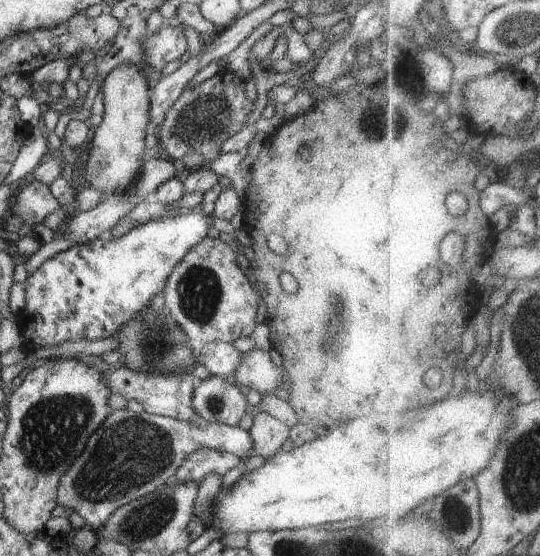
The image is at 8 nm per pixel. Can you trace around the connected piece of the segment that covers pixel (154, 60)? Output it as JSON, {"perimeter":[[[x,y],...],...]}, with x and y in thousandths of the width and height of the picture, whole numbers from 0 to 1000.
{"perimeter":[[[304,43],[291,59],[272,59],[267,88],[274,117],[294,128],[315,110],[344,95],[344,65],[335,49]]]}

